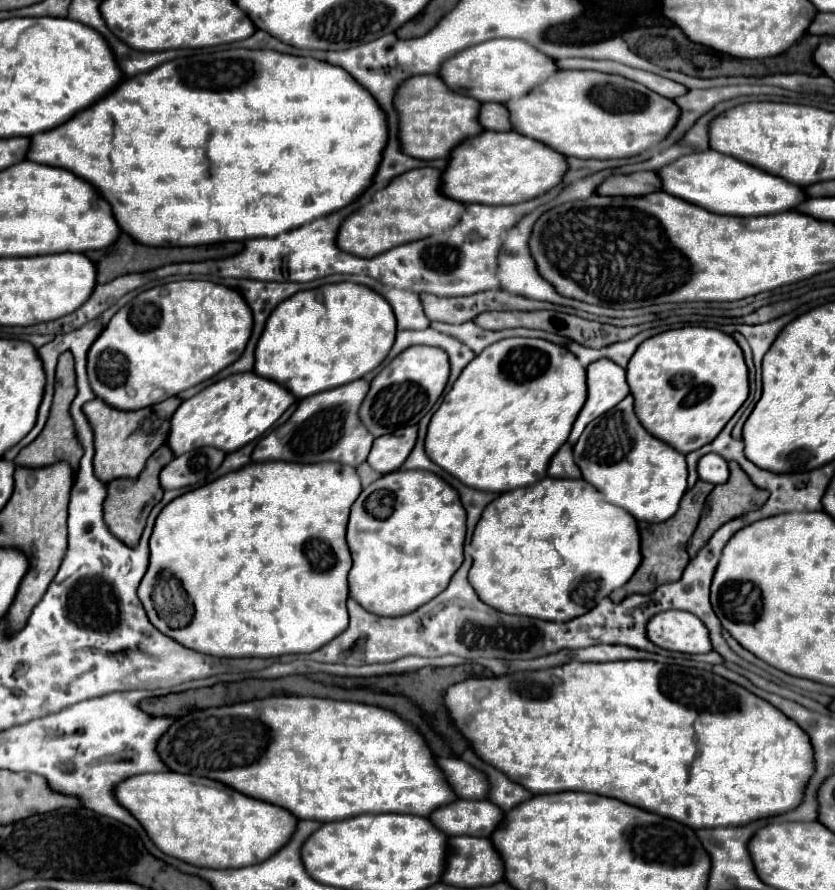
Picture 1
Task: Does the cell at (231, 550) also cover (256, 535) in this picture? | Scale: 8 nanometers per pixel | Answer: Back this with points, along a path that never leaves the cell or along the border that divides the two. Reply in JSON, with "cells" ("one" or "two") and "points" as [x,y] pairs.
{"cells":"one","points":[[232,546],[252,540]]}

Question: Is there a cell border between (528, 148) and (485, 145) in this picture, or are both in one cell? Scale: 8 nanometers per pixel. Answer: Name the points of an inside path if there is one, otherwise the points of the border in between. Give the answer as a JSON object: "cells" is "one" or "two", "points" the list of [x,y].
{"cells":"one","points":[[506,139]]}

